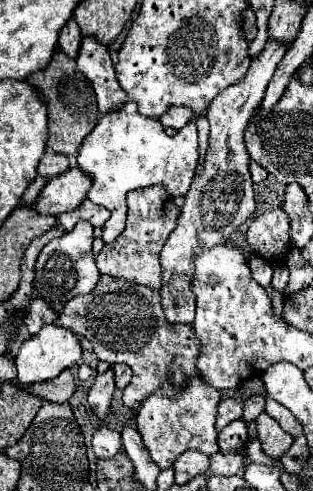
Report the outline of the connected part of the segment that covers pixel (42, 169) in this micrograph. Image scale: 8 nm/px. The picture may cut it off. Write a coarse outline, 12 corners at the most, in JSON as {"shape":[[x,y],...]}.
{"shape":[[46,152],[38,174],[54,178],[70,168],[64,154]]}

